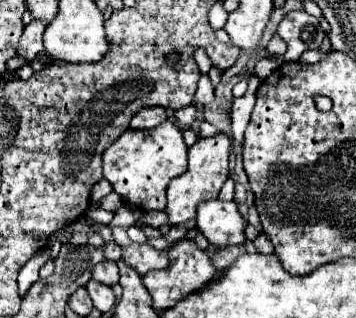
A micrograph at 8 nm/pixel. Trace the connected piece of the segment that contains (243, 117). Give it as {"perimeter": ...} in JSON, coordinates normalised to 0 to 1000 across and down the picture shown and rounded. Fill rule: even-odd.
{"perimeter":[[[702,242],[697,248],[697,286],[685,305],[674,311],[657,311],[652,318],[652,425],[663,437],[663,450],[680,456],[680,425],[685,425],[685,406],[702,381],[702,355],[708,355],[708,336],[713,336],[713,318],[719,318],[719,286],[730,274],[730,248],[725,242]]]}

